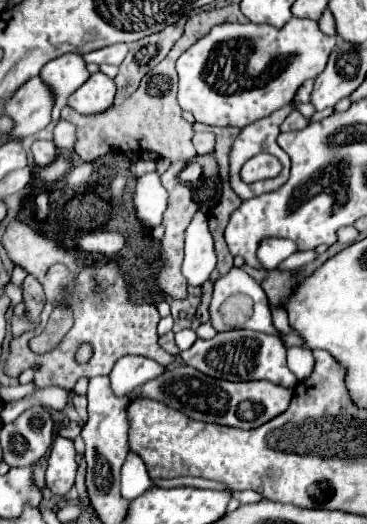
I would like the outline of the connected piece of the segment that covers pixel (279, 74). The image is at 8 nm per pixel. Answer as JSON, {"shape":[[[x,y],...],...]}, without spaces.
{"shape":[[[292,16],[282,28],[254,22],[216,24],[176,62],[180,76],[178,102],[182,110],[190,110],[198,122],[244,128],[290,104],[302,82],[316,78],[324,70],[334,46],[334,36],[326,36],[316,20],[306,18]]]}

